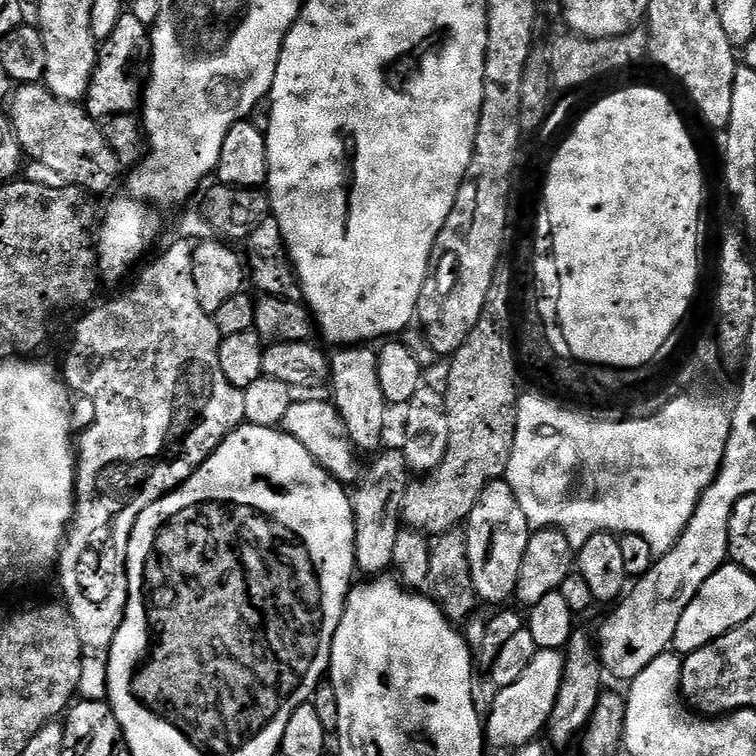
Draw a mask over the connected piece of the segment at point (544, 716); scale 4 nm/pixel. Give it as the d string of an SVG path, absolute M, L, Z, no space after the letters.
M542 648L526 666L525 672L510 686L499 689L492 700L492 709L486 712L484 735L489 749L513 748L519 750L533 743L536 736L548 727L548 719L554 710L554 702L558 702L558 686L562 686L564 673L563 651L555 648Z

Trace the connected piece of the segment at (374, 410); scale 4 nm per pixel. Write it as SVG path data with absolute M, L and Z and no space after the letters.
M340 346L330 356L330 400L344 419L350 442L361 453L381 451L384 440L384 415L390 411L378 378L377 349L372 346Z

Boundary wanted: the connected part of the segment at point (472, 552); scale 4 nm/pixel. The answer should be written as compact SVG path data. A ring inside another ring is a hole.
M504 478L490 482L490 486L482 490L482 498L478 498L466 521L466 535L470 574L477 597L483 603L485 600L488 604L496 604L492 606L511 601L516 594L518 576L522 574L522 558L526 558L530 529L514 490Z

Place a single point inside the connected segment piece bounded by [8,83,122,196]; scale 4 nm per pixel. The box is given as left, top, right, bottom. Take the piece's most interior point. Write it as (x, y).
(54, 132)

